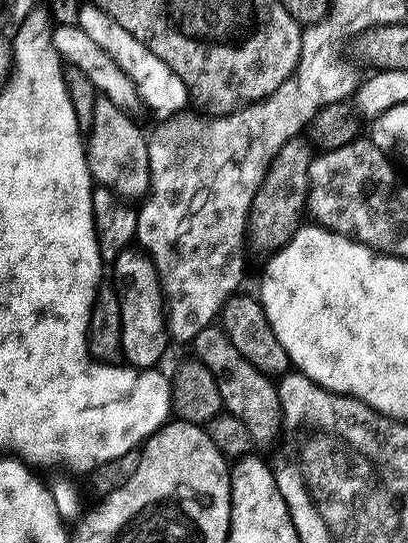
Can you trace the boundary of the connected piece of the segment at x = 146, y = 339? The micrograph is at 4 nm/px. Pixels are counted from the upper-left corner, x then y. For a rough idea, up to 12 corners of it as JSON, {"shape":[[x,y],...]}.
{"shape":[[144,249],[111,263],[124,361],[148,370],[171,346],[161,274]]}

